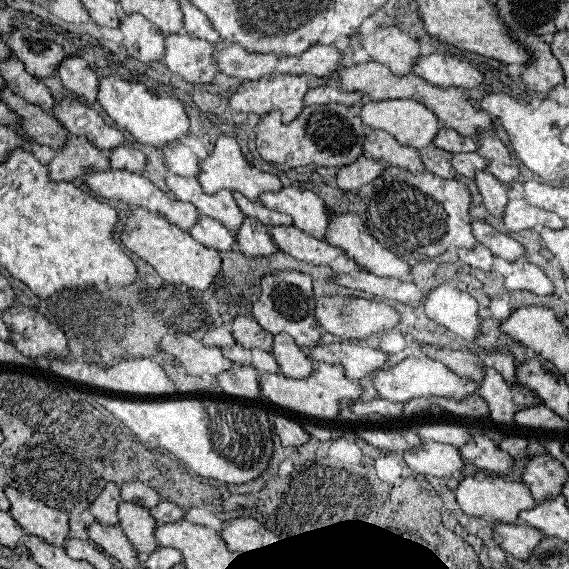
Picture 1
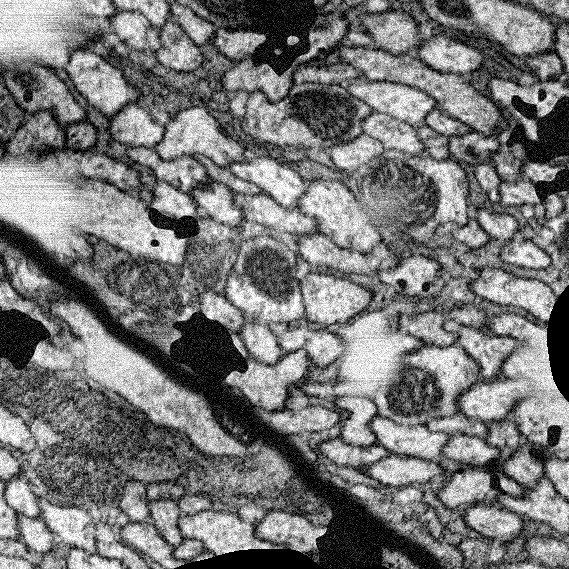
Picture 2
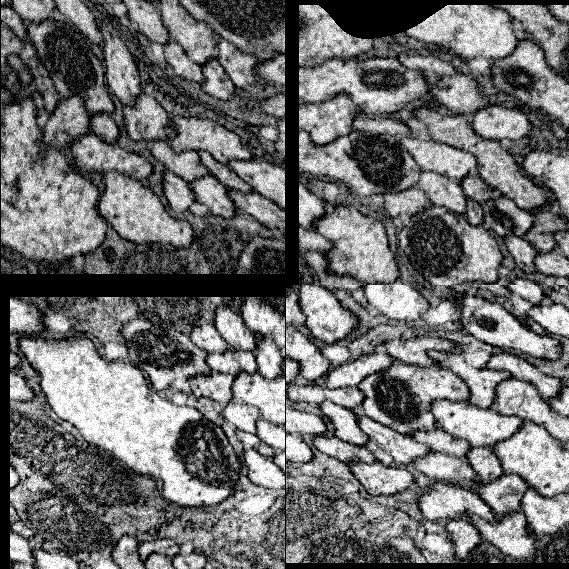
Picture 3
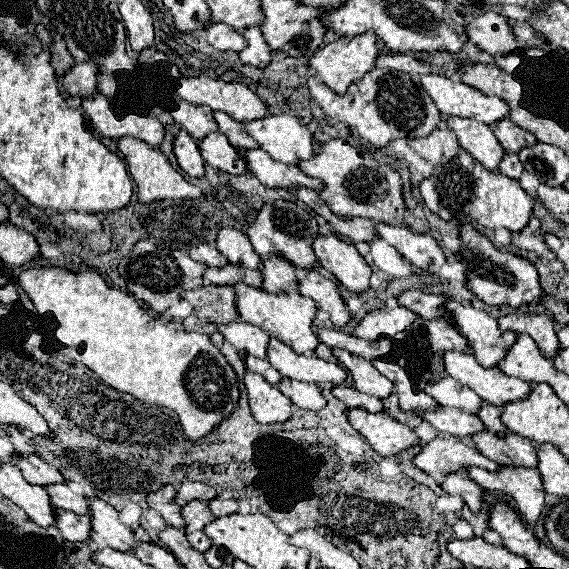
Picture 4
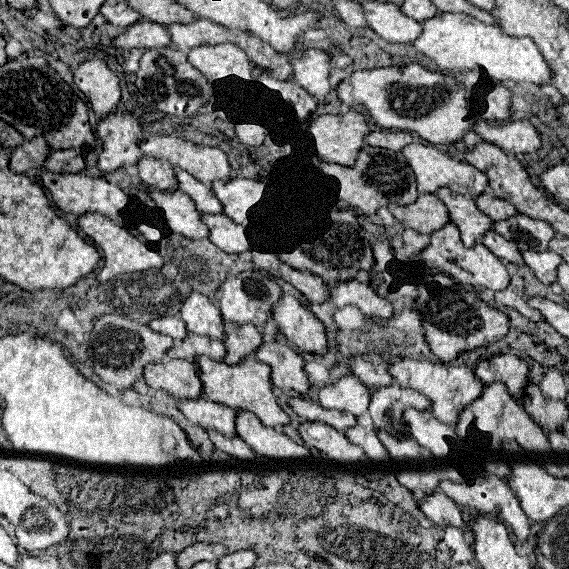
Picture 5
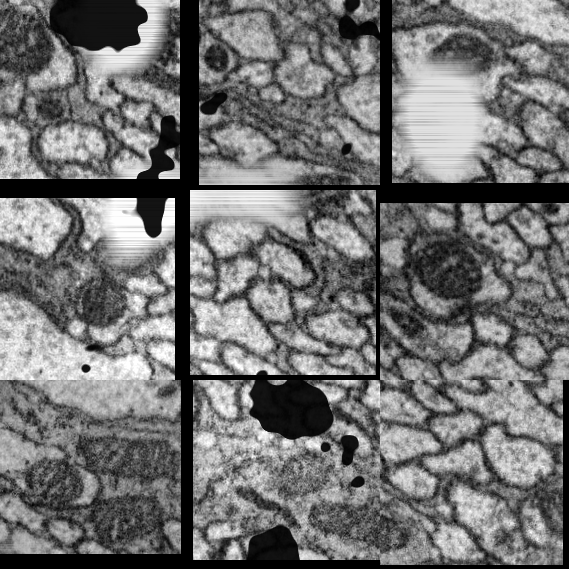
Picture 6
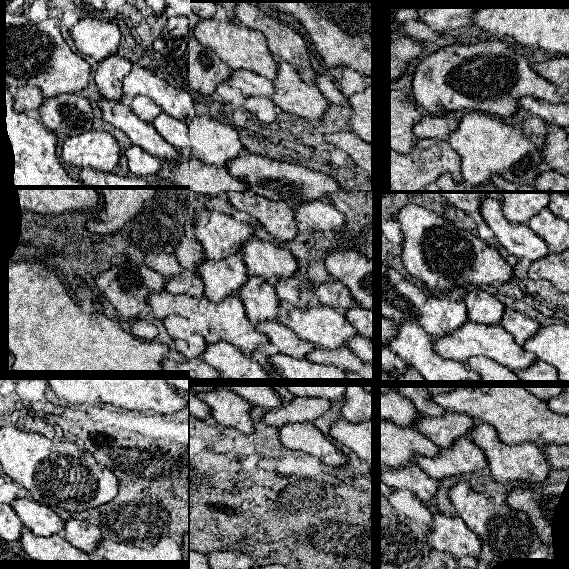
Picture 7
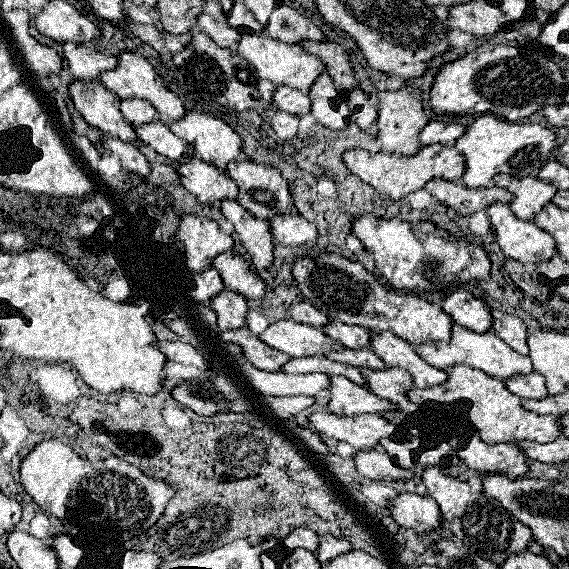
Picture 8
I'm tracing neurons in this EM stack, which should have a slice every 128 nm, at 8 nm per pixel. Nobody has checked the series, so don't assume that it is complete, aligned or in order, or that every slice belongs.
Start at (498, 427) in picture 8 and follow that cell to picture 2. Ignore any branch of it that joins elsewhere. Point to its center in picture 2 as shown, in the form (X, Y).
(568, 430)

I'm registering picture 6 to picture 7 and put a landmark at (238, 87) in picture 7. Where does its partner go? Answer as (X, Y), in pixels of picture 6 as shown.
(264, 82)

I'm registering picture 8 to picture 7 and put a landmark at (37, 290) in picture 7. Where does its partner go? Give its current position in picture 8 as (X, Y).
(54, 280)

